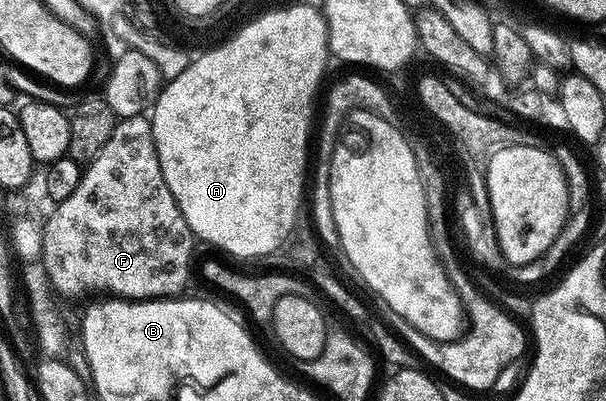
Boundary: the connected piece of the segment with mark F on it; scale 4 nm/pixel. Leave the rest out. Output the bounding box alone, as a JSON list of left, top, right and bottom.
[41,115,197,301]

